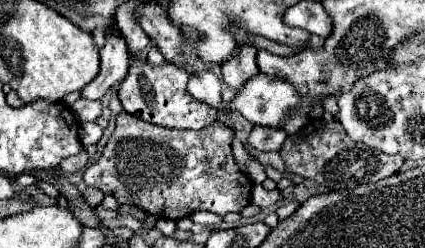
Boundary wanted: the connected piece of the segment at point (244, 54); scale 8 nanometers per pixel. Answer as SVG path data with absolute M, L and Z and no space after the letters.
M241 45L241 53L237 53L237 57L229 57L229 61L225 61L225 65L221 65L223 81L229 87L233 87L235 91L239 91L243 87L243 83L257 73L255 55L257 55L255 45Z

